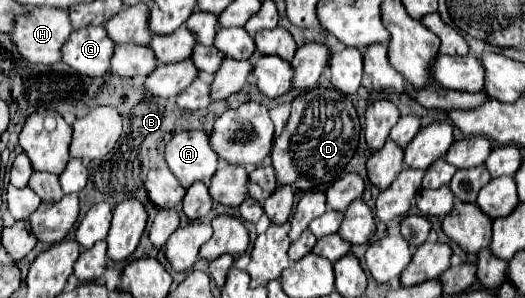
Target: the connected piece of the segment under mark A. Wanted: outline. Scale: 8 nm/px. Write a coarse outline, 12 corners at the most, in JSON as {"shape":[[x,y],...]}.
{"shape":[[203,131],[173,135],[165,161],[185,189],[211,179],[217,155]]}

